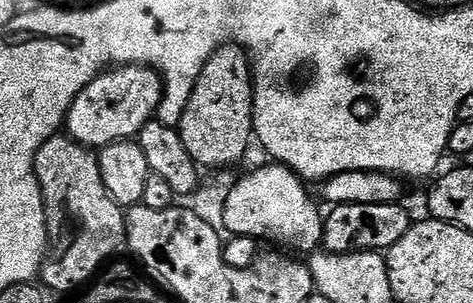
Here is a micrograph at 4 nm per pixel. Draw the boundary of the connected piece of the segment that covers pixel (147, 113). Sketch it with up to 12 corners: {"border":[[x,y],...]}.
{"border":[[115,66],[72,102],[65,131],[101,150],[155,119],[162,78]]}

